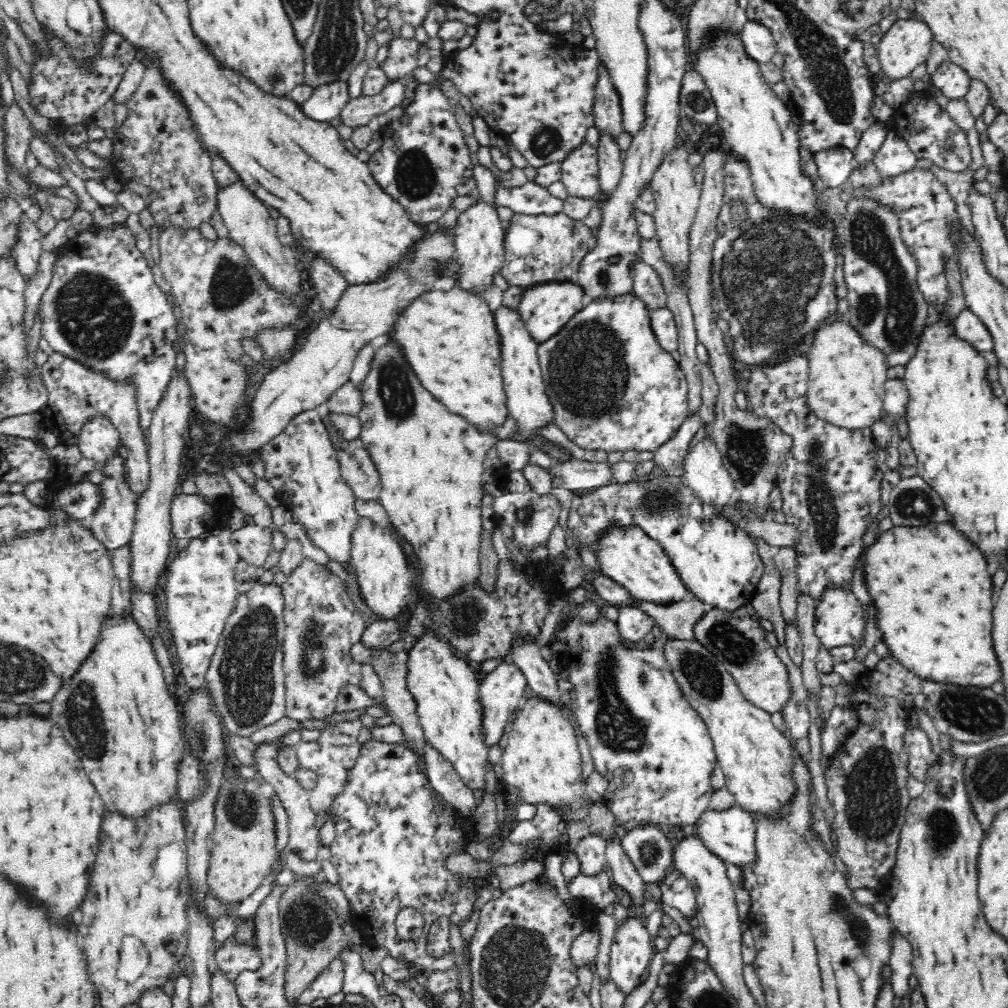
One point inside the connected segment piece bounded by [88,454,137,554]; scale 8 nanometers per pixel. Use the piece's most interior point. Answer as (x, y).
(112, 525)

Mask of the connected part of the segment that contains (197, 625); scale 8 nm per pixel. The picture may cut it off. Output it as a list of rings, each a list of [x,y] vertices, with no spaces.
[[[227,528],[218,531],[217,534],[207,534],[202,538],[190,539],[186,550],[175,552],[175,556],[168,566],[165,584],[168,625],[175,642],[181,674],[184,675],[188,686],[191,686],[192,689],[205,687],[205,670],[209,667],[209,658],[212,658],[215,653],[228,615],[232,614],[237,603],[240,580],[236,577],[236,565],[241,559],[232,545],[231,534],[233,531]]]

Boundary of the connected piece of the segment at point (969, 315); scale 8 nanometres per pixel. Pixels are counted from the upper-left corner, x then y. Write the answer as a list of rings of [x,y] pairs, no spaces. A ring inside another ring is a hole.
[[[964,308],[964,310],[954,318],[954,325],[956,325],[958,335],[976,346],[976,349],[980,349],[982,352],[993,350],[994,339],[988,327],[986,327],[984,322],[980,320],[980,317],[971,310]]]

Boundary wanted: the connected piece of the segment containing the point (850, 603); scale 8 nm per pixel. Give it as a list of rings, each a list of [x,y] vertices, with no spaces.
[[[852,584],[824,587],[817,600],[816,635],[820,637],[821,646],[829,650],[832,647],[854,646],[862,638],[866,629],[866,610],[864,604],[856,598]]]

